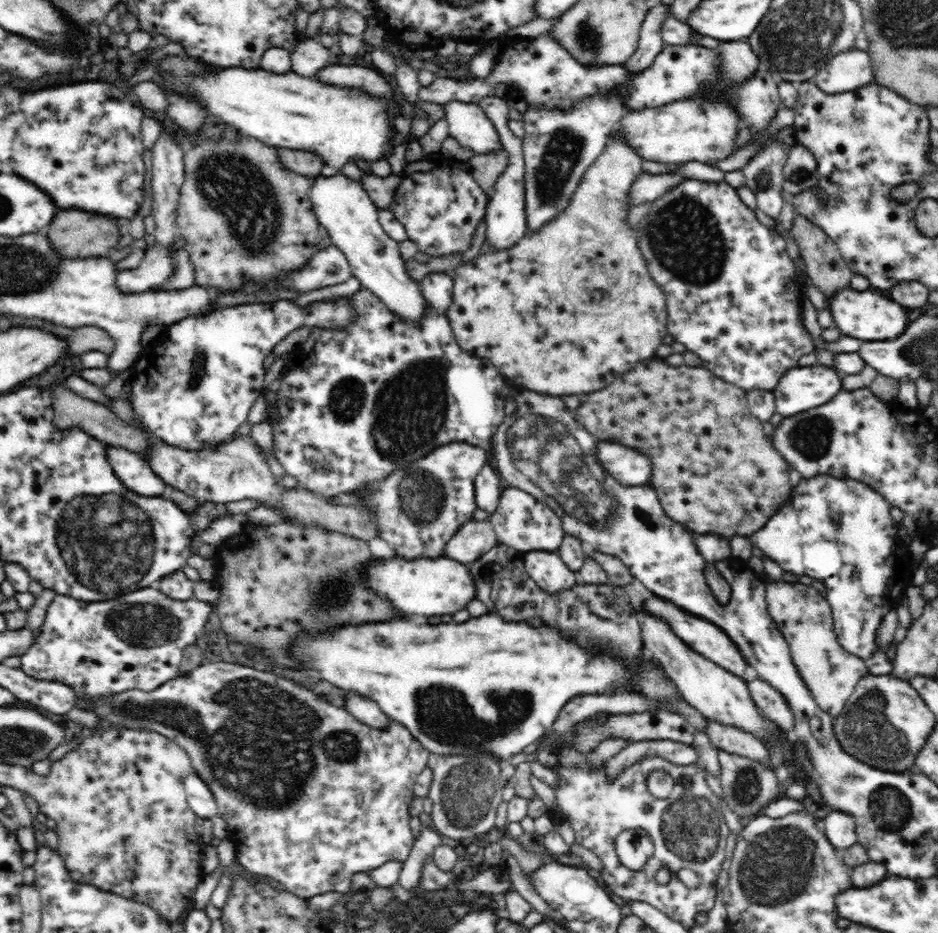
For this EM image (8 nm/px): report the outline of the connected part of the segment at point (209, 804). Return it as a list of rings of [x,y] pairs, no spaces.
[[[196,772],[188,774],[184,781],[190,809],[201,819],[211,819],[218,815],[218,804],[208,785]]]

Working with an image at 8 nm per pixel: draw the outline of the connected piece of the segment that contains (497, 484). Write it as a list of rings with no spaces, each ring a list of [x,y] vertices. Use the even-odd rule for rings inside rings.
[[[488,464],[482,467],[474,484],[474,501],[476,501],[478,508],[491,515],[498,508],[503,486],[504,484],[498,472],[495,472],[495,468],[488,466]]]

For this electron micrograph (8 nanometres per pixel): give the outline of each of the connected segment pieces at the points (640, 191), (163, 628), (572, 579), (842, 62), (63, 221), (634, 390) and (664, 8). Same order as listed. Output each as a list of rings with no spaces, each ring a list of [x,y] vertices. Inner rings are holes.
[[[675,171],[660,174],[642,172],[636,177],[630,187],[627,204],[630,207],[638,206],[638,204],[642,203],[650,204],[684,180],[686,180],[685,176],[675,174]]]
[[[157,585],[148,586],[148,588],[140,588],[139,590],[134,590],[134,592],[127,592],[116,599],[102,602],[84,602],[57,594],[47,608],[44,622],[39,629],[35,641],[32,643],[32,646],[20,656],[21,669],[28,676],[36,680],[47,680],[48,682],[61,682],[62,684],[66,684],[70,686],[70,688],[73,688],[78,696],[85,696],[85,698],[100,698],[100,696],[106,698],[106,696],[120,694],[126,692],[126,690],[132,689],[150,692],[150,690],[156,690],[158,686],[162,686],[164,682],[176,678],[178,666],[180,666],[180,662],[182,662],[182,652],[184,652],[186,646],[194,644],[194,642],[198,640],[198,636],[204,632],[204,626],[206,626],[206,622],[208,622],[210,612],[212,612],[212,608],[208,606],[207,602],[194,598],[186,601],[174,600],[166,596],[163,592],[160,592]]]
[[[532,550],[522,553],[528,576],[548,595],[570,590],[579,582],[577,574],[566,566],[557,552]]]
[[[852,48],[837,54],[812,80],[826,94],[858,90],[874,82],[874,65],[866,51]]]
[[[62,210],[50,224],[48,238],[52,246],[58,250],[60,258],[85,259],[90,257],[104,257],[110,248],[126,240],[120,236],[118,223],[106,215],[82,212],[82,210]],[[121,240],[121,243],[118,241]]]
[[[660,358],[645,359],[638,362],[630,371],[624,372],[622,376],[615,379],[607,388],[583,397],[582,405],[576,409],[577,421],[598,441],[617,442],[635,448],[638,453],[642,453],[642,455],[646,455],[650,459],[652,474],[649,478],[649,484],[654,487],[664,512],[675,523],[679,522],[690,532],[696,534],[720,534],[728,539],[732,538],[732,536],[750,537],[770,520],[772,514],[776,514],[778,509],[788,502],[793,490],[789,479],[792,468],[774,449],[770,438],[766,437],[764,429],[762,429],[763,421],[750,412],[746,391],[714,376],[713,372],[704,367],[681,365],[673,368],[664,359]]]
[[[663,2],[646,12],[644,22],[641,24],[636,52],[625,64],[631,74],[646,70],[654,62],[656,55],[662,52],[665,42],[661,37],[660,27],[666,15],[672,15],[671,6]]]

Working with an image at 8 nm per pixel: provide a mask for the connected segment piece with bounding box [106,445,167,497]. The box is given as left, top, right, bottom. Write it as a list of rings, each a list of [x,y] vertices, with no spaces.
[[[106,445],[106,450],[108,463],[126,488],[148,497],[164,494],[166,482],[152,471],[142,456],[115,446]]]

